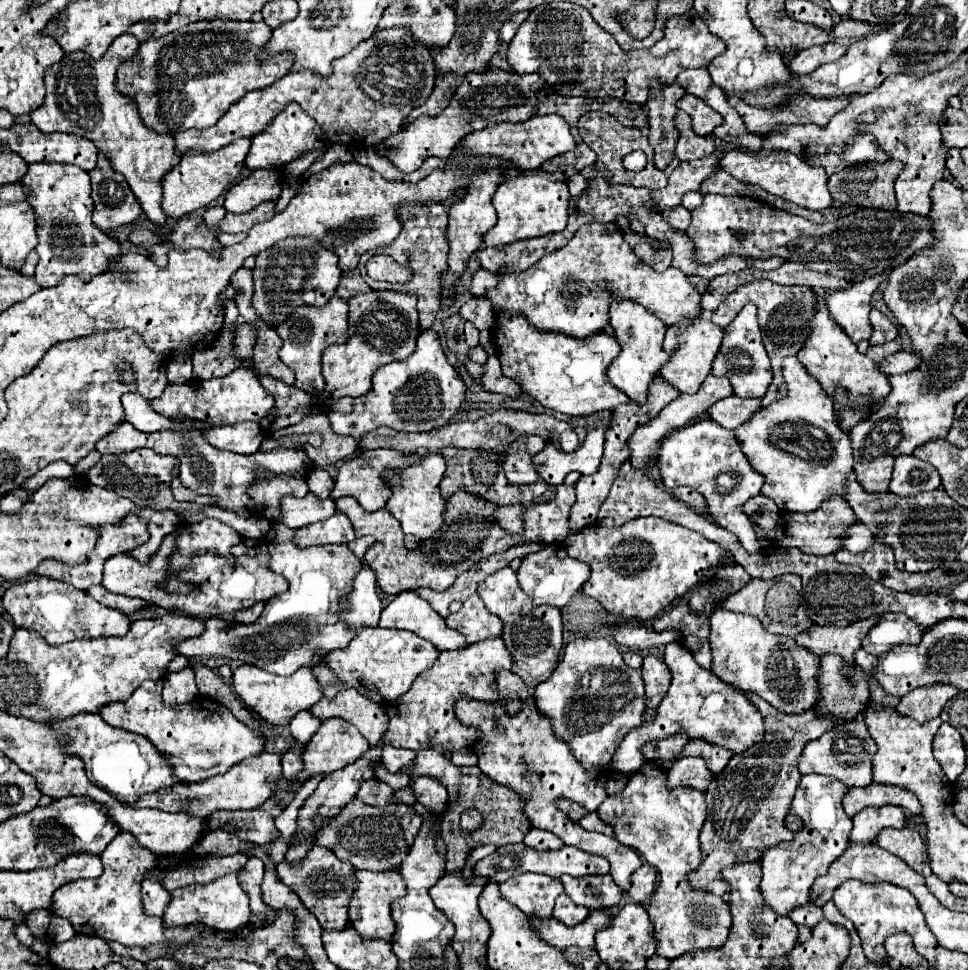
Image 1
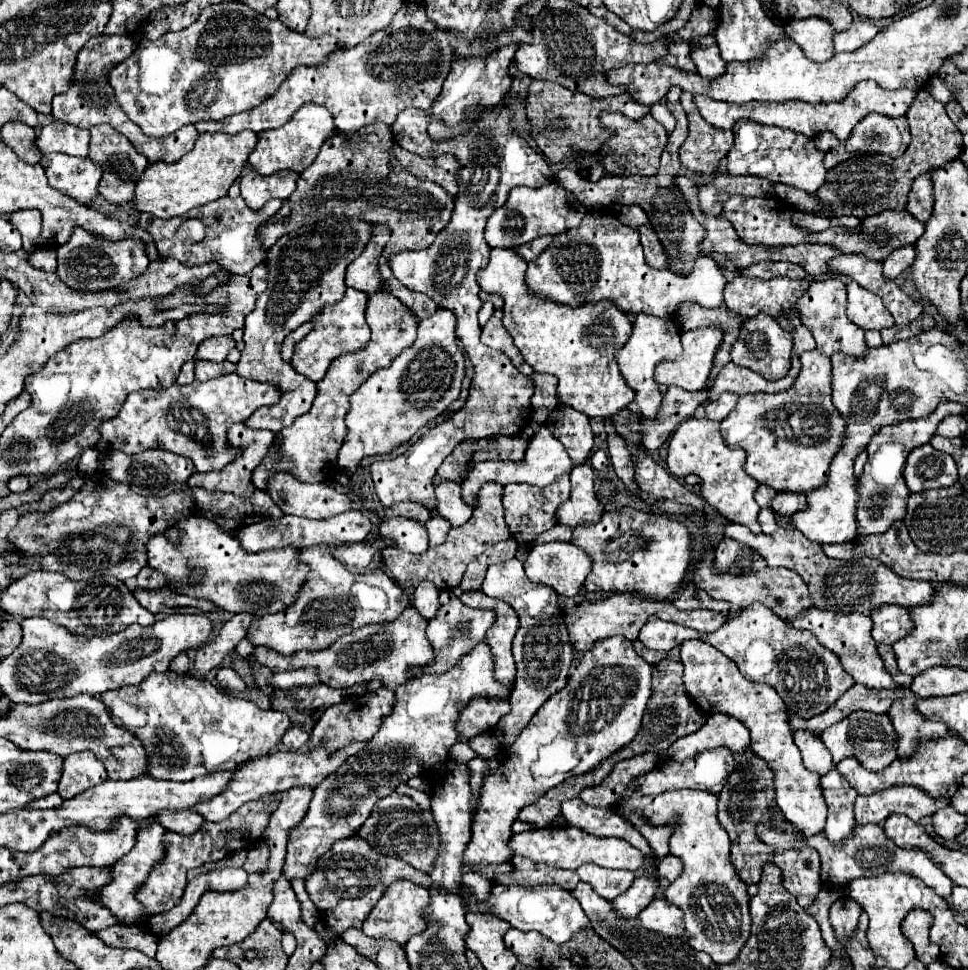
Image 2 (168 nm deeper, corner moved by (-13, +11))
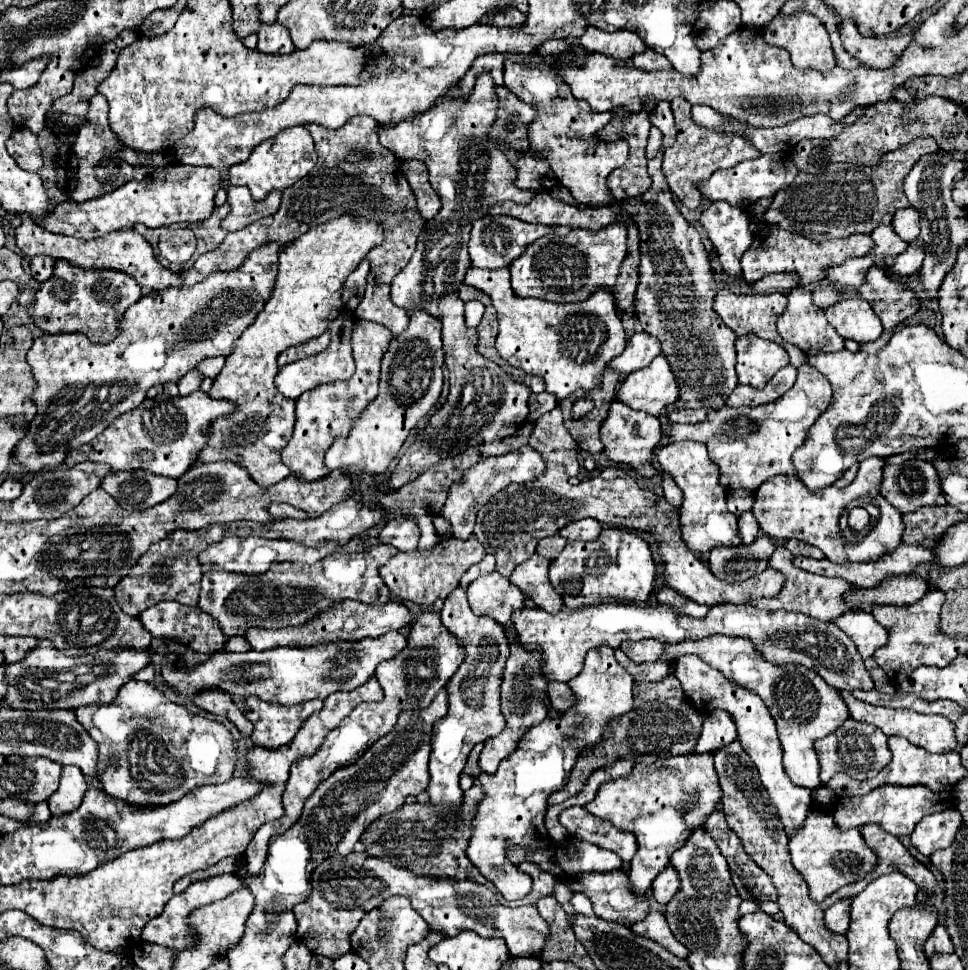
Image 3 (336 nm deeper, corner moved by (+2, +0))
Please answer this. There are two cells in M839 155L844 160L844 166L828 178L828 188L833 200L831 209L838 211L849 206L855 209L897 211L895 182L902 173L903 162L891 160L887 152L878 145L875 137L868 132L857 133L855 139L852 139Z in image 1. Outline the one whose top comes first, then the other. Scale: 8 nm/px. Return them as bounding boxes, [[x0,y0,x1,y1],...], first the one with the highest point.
[[839,133,890,166],[828,160,903,211]]

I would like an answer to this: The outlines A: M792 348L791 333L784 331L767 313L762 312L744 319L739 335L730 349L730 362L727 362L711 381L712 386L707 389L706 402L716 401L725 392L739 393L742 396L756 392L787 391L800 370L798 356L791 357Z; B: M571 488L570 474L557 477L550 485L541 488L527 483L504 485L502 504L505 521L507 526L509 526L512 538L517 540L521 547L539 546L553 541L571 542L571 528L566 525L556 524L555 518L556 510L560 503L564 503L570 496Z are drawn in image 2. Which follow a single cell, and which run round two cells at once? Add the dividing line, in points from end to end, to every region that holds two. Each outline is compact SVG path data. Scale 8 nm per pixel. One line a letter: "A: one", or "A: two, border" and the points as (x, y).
A: two, border (791, 357), (790, 369), (778, 379), (766, 378), (749, 368), (730, 362)
B: two, border (555, 524), (544, 530), (531, 544)

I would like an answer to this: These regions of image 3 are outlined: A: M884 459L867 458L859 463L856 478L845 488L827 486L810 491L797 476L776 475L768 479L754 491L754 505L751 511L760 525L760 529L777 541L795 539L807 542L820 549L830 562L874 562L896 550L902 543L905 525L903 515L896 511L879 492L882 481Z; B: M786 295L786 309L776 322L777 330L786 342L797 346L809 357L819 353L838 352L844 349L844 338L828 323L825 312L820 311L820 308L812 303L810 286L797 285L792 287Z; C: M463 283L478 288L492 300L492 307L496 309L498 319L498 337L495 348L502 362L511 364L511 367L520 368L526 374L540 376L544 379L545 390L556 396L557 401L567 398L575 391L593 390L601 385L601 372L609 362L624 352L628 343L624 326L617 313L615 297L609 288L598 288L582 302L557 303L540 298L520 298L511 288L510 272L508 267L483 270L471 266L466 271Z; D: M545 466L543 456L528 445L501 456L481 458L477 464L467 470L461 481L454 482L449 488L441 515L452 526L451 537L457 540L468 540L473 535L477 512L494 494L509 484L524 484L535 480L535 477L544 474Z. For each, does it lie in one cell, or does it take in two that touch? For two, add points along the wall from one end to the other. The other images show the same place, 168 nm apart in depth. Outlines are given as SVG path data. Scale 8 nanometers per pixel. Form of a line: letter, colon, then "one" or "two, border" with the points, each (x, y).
A: one
B: one
C: one
D: one

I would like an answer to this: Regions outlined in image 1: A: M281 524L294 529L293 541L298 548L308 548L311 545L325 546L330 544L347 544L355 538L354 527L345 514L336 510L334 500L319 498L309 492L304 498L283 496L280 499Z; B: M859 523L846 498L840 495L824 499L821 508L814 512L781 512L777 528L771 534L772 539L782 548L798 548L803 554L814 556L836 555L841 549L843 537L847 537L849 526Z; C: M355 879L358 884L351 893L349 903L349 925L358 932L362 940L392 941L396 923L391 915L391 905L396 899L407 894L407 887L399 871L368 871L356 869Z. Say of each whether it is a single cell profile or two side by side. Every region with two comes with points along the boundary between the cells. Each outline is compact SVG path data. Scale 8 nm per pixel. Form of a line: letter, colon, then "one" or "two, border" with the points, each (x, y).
A: two, border (337, 511), (325, 519), (309, 523), (304, 527), (294, 530)
B: one
C: one

